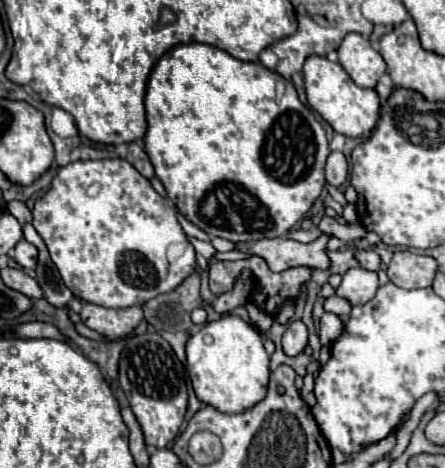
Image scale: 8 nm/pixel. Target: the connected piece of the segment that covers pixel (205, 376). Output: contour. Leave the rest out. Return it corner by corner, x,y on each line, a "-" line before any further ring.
221,315
215,321
205,323
195,335
189,337
187,341
187,371
191,377
193,391
199,401
219,409
221,413
241,413
249,409
251,405
259,403
265,393
267,393
267,383
269,383
269,355
263,349
261,335
257,327
249,325
237,315

